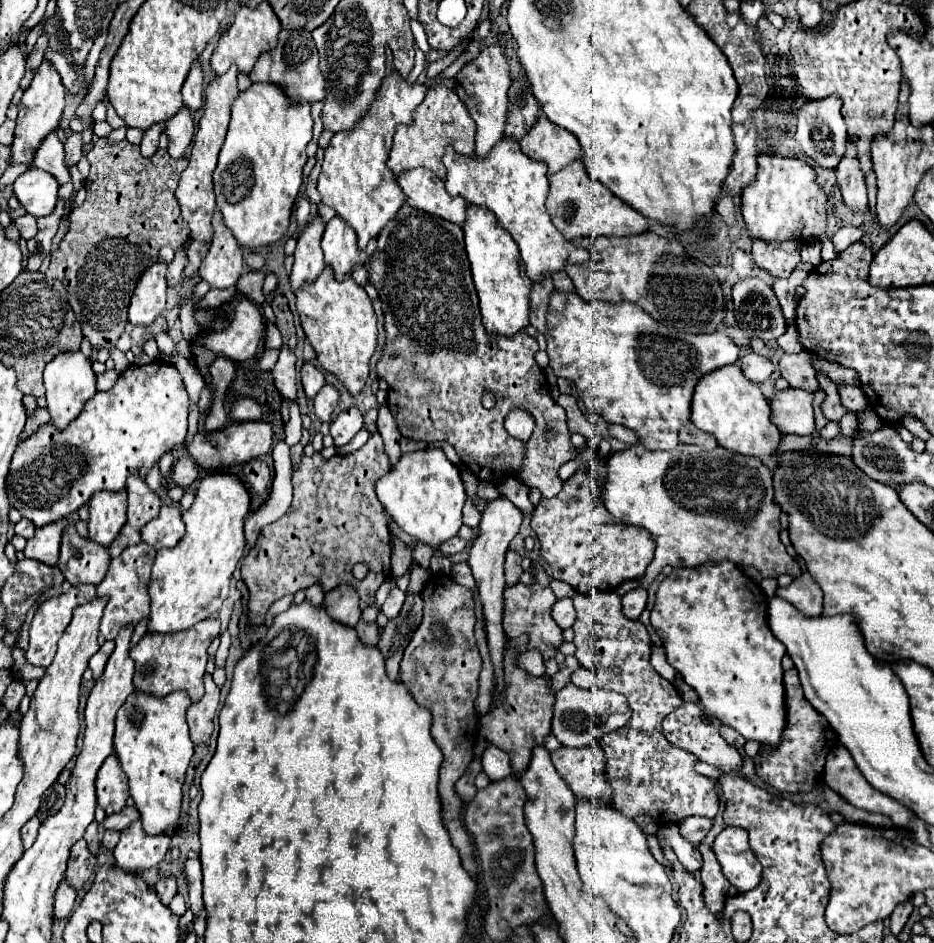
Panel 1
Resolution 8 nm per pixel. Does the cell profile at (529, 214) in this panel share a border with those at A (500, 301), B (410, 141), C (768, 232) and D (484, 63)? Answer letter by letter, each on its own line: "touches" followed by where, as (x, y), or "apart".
A: touches (508, 233)
B: touches (456, 151)
C: apart
D: touches (490, 148)

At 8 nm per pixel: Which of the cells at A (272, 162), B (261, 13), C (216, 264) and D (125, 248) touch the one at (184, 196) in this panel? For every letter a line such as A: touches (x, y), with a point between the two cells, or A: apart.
A: touches (220, 148)
B: touches (228, 69)
C: touches (211, 226)
D: touches (178, 200)

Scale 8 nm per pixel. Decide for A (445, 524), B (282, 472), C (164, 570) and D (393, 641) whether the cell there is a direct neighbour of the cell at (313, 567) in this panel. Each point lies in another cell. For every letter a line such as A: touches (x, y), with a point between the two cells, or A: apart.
A: touches (376, 492)
B: touches (281, 515)
C: touches (243, 555)
D: apart

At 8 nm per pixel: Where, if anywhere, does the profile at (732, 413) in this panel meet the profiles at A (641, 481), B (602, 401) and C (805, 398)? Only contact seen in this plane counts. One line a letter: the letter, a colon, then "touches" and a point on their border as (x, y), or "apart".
A: touches (738, 453)
B: touches (699, 380)
C: touches (771, 419)

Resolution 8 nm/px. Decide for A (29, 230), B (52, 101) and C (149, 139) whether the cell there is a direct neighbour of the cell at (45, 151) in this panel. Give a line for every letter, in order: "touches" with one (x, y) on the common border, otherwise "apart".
A: apart
B: touches (40, 143)
C: apart

